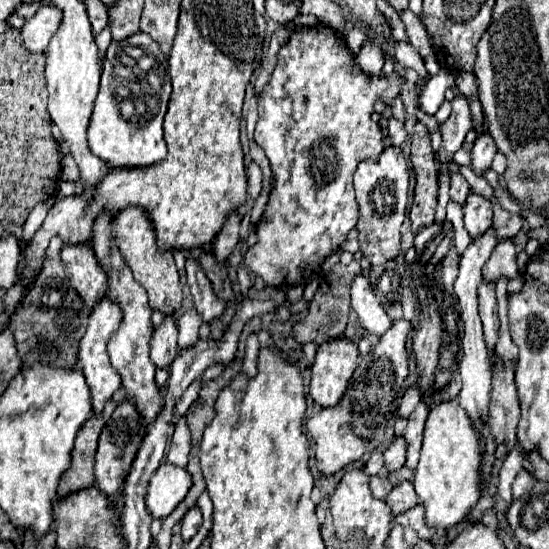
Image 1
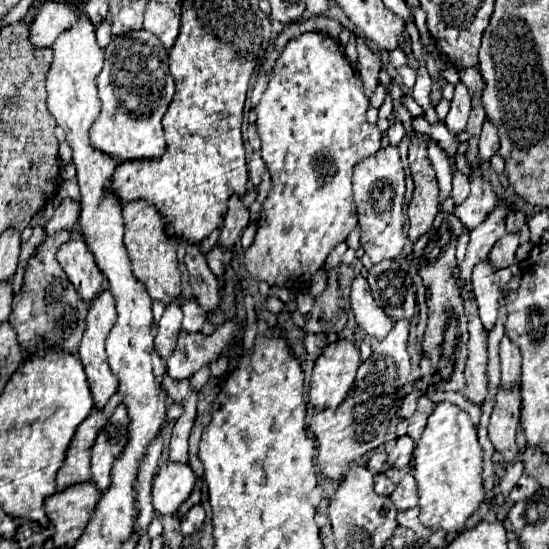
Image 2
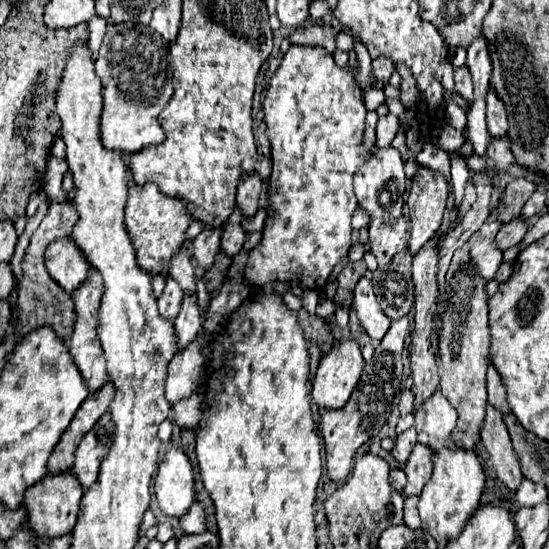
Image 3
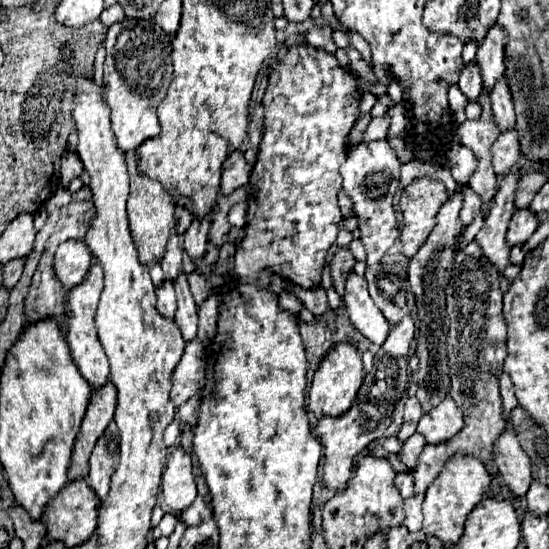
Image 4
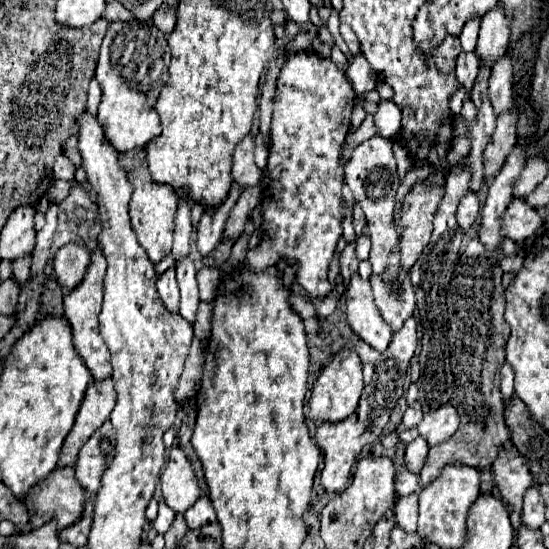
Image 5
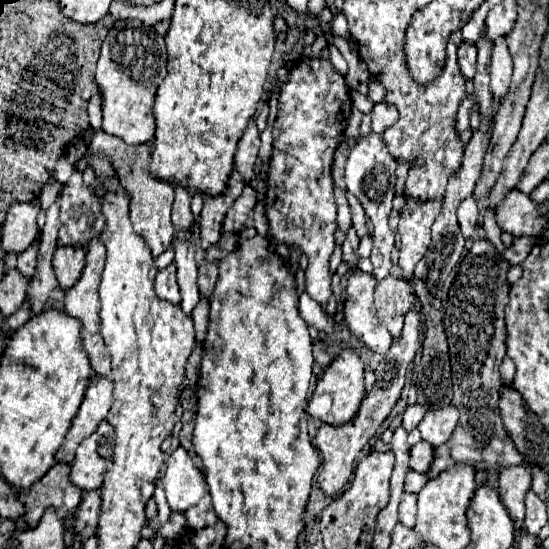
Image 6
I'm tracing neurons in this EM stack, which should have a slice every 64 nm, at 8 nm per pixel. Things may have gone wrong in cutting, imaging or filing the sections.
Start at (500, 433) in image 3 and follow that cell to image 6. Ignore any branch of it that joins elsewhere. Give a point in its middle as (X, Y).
(514, 484)

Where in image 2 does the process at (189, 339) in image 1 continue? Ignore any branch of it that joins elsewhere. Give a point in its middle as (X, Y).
(194, 318)

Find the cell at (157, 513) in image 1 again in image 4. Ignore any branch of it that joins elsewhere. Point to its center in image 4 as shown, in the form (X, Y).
(179, 488)

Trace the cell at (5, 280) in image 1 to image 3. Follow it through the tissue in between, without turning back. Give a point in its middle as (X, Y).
(0, 246)

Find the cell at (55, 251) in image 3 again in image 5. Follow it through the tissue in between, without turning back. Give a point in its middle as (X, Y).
(70, 261)

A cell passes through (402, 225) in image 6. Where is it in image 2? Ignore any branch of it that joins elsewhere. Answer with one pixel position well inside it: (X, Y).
(424, 206)

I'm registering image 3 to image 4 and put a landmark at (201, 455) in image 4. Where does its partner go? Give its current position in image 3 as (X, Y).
(202, 457)

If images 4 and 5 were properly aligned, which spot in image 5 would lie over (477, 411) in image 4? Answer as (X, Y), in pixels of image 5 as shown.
(477, 413)

